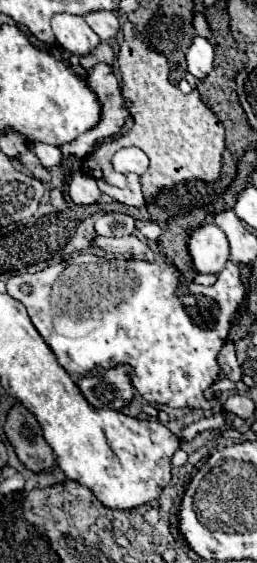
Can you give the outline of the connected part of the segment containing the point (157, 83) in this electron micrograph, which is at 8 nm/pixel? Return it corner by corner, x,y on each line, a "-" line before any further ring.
133,24
123,28
125,42
119,52
119,70
123,80
123,94
135,110
135,126
121,138
101,144
85,160
85,172
93,178
107,180
113,186
121,186
119,172
113,170
111,158
123,146
137,146
145,150
151,160
149,170
141,176
145,198
153,198
161,188
169,188
183,180
217,180
221,170
221,156
225,150
223,124
213,116
213,112
201,102
199,94
183,94
177,86
169,82
169,64
163,54
149,50
141,38
135,34

